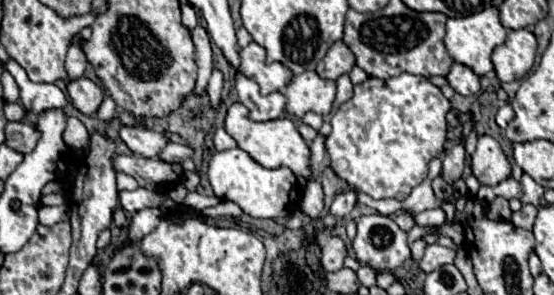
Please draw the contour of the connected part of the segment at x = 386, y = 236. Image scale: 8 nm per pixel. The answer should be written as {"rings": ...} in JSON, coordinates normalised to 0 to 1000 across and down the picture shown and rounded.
{"rings":[[[684,722],[648,736],[637,844],[644,878],[677,919],[709,919],[742,871],[735,790]]]}

